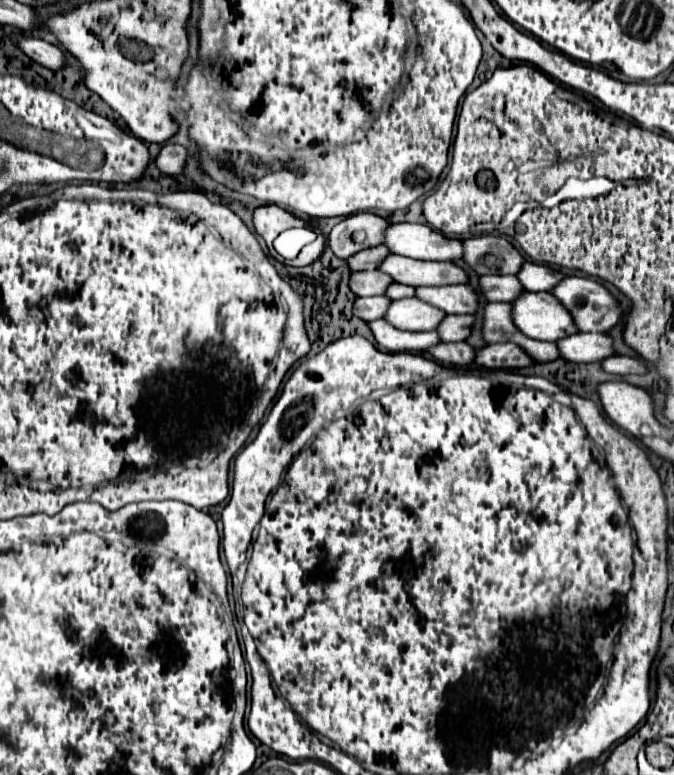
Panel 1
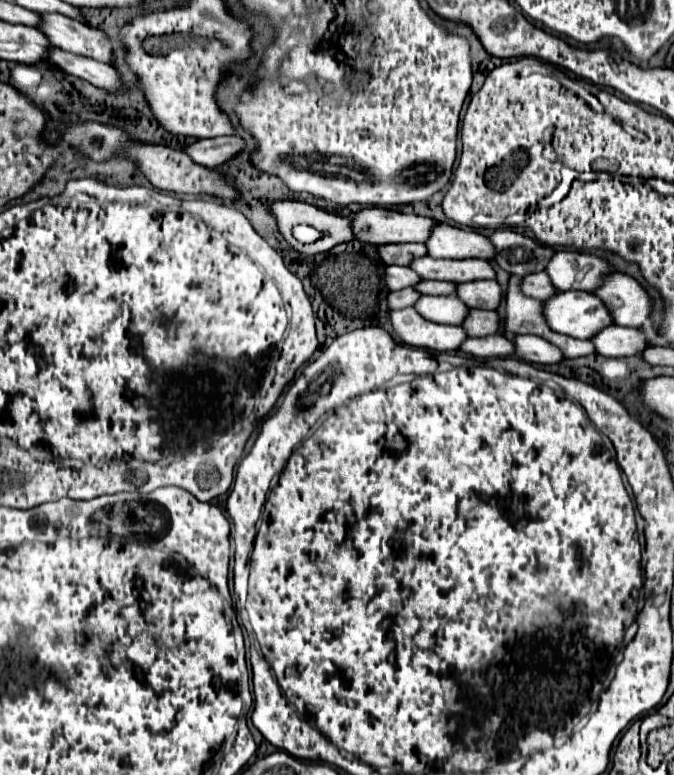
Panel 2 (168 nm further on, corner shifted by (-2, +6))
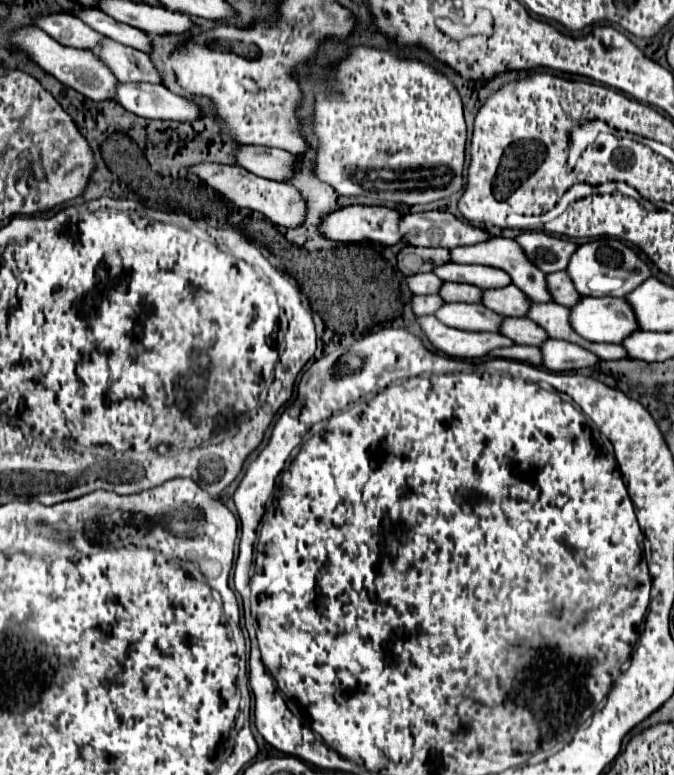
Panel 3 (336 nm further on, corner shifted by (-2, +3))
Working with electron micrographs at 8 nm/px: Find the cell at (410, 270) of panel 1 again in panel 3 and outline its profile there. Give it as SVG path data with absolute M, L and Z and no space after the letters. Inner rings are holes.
M443 263L433 269L433 273L441 281L455 281L455 283L469 283L481 289L493 289L493 287L505 287L511 283L511 277L495 267L485 265L461 265L461 263Z

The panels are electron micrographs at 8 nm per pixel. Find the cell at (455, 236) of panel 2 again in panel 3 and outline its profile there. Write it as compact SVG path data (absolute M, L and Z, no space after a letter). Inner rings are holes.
M491 237L491 239L477 243L477 245L455 247L449 251L449 255L451 255L453 263L479 263L479 265L503 269L505 273L509 273L513 285L517 285L531 301L551 301L551 295L549 295L547 283L545 283L545 275L535 265L529 265L529 261L525 261L525 255L521 253L521 249L517 249L517 243L513 239Z

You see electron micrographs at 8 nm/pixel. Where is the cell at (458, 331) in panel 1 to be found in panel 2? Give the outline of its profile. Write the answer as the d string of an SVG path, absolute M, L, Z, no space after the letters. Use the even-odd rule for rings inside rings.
M471 310L463 326L469 336L489 336L499 332L499 314L487 310Z

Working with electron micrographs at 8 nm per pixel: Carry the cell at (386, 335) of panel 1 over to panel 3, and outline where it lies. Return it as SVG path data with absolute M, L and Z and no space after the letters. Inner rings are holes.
M423 315L415 319L421 331L425 333L427 341L441 353L459 359L483 357L489 349L513 345L511 339L503 337L501 333L489 331L461 331L447 325L441 325L433 315Z

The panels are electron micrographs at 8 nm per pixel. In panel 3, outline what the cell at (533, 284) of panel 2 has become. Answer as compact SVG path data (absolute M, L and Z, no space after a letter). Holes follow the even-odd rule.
M559 271L559 273L551 273L547 275L547 287L549 287L549 293L551 293L551 299L555 303L561 303L563 307L569 307L569 305L575 305L581 295L575 291L571 279L567 277L565 271Z

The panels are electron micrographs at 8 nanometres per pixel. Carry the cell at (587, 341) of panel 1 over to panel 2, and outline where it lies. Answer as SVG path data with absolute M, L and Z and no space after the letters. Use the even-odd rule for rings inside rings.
M607 326L601 330L593 344L597 348L597 354L607 358L619 358L619 356L637 356L645 346L649 346L647 336L639 328L621 328L621 326Z

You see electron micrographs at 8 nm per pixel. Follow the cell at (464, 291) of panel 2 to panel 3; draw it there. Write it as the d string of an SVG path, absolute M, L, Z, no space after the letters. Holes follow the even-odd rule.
M513 283L501 289L483 289L481 303L501 317L525 317L525 309L529 309L529 299Z

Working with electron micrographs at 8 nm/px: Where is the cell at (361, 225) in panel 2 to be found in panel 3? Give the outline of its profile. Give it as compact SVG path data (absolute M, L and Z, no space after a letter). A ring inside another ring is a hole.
M427 211L401 217L401 239L415 247L445 247L453 249L459 245L475 245L487 241L489 235L477 227L469 227L445 211Z

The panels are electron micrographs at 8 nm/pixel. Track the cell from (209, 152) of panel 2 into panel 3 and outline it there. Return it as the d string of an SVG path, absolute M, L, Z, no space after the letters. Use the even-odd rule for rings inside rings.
M241 145L233 153L235 165L243 167L259 177L283 181L293 175L293 163L295 155L283 149L271 149L271 147L259 147L259 145Z

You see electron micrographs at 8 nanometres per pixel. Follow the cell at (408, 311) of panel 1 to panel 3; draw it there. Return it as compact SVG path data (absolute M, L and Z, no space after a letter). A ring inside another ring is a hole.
M445 303L435 311L435 317L447 327L463 331L497 331L503 317L483 309L481 303Z

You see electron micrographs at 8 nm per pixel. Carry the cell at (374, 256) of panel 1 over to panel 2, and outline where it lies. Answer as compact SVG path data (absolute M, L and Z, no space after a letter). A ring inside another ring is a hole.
M387 244L379 248L379 256L385 264L409 266L413 258L421 258L425 254L425 244Z

